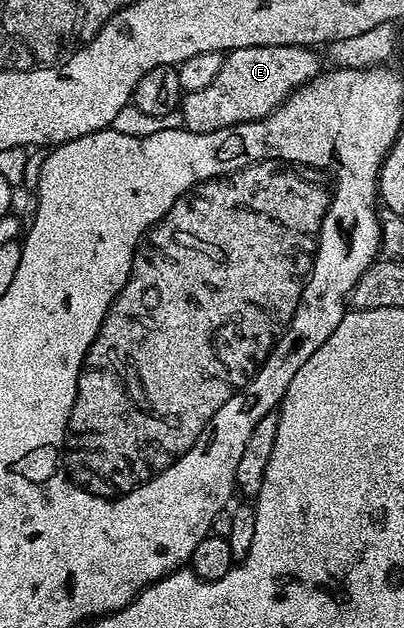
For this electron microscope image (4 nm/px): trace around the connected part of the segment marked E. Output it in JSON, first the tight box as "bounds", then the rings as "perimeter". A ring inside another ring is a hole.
{"bounds":[183,46,321,134],"perimeter":[[[254,46],[230,51],[223,59],[221,72],[206,88],[183,95],[183,126],[204,134],[267,118],[293,91],[321,72],[315,54],[309,46]]]}

